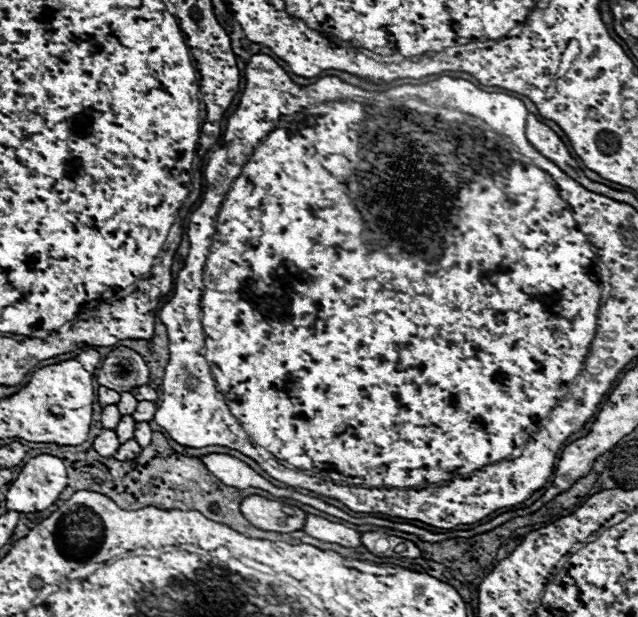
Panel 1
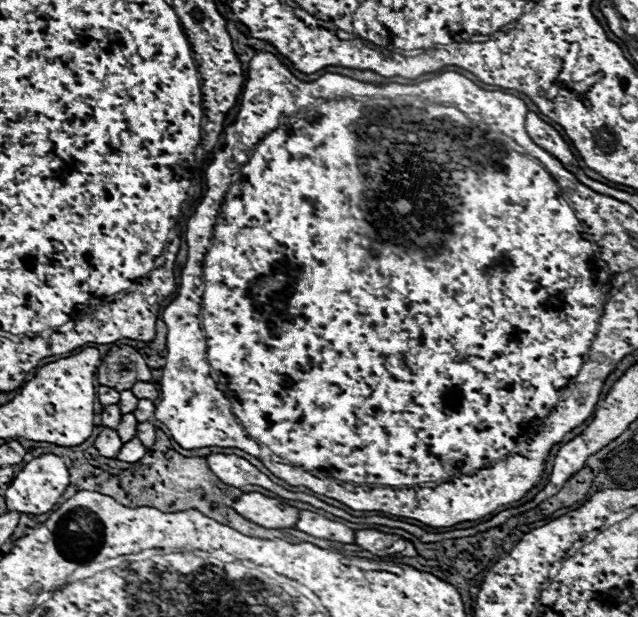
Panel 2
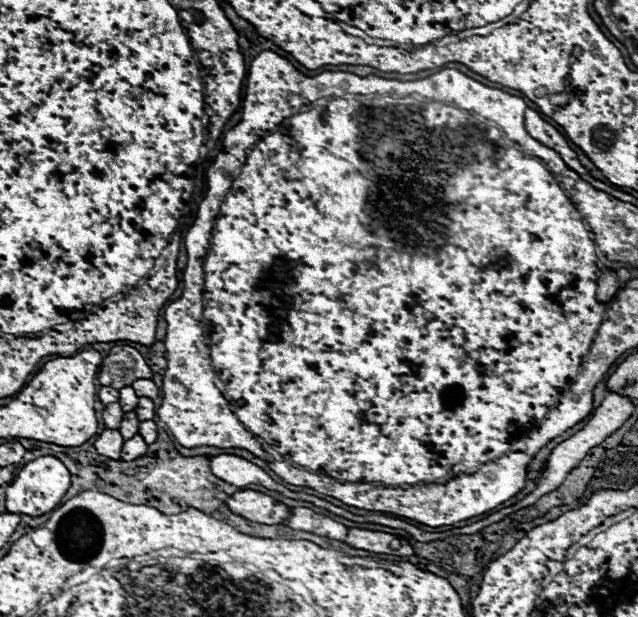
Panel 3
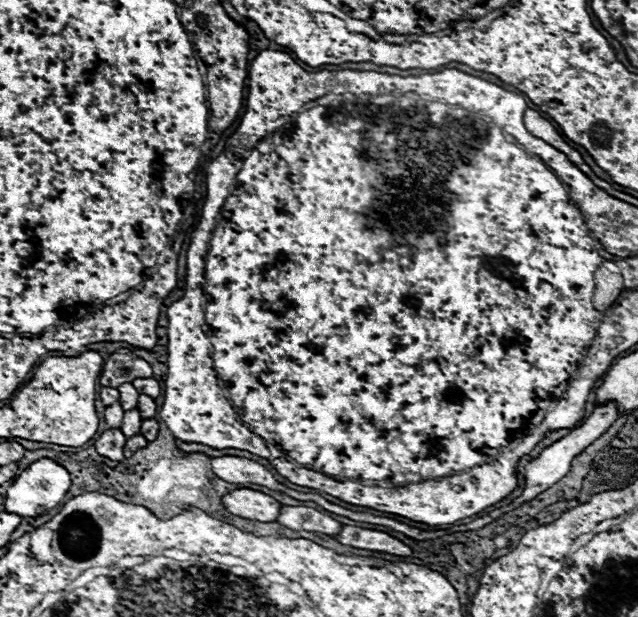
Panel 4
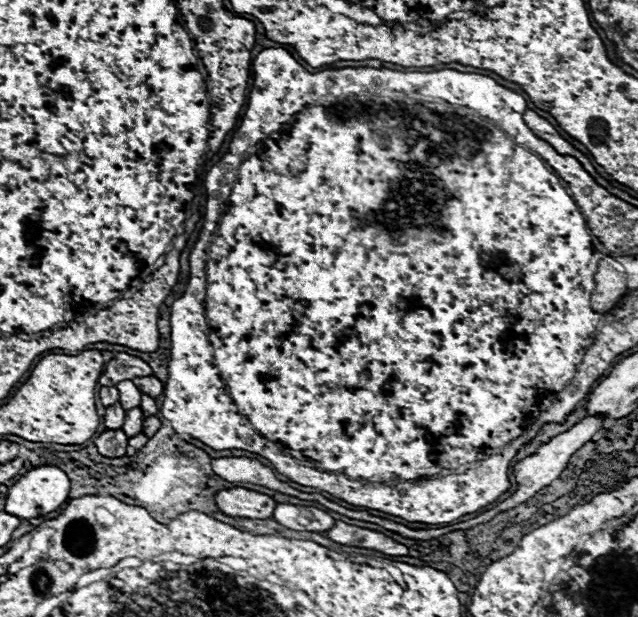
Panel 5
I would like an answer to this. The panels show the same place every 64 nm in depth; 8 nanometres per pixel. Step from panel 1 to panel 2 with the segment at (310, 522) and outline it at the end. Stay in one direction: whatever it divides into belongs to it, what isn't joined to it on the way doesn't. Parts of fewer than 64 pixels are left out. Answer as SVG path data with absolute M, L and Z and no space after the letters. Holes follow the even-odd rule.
M300 510L298 522L294 528L298 528L300 532L306 532L310 536L316 536L316 538L336 540L342 544L354 544L354 530L350 530L348 526L344 526L340 522L332 522L324 516L308 512L308 510Z

